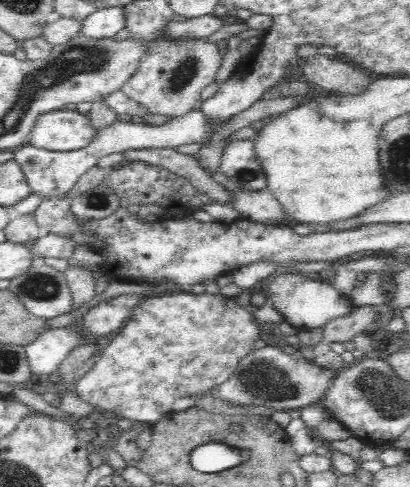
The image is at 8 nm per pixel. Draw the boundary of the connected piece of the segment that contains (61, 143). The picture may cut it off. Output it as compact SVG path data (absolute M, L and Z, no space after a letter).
M76 109L49 111L37 118L29 144L47 151L75 151L91 143L96 132L89 118Z

